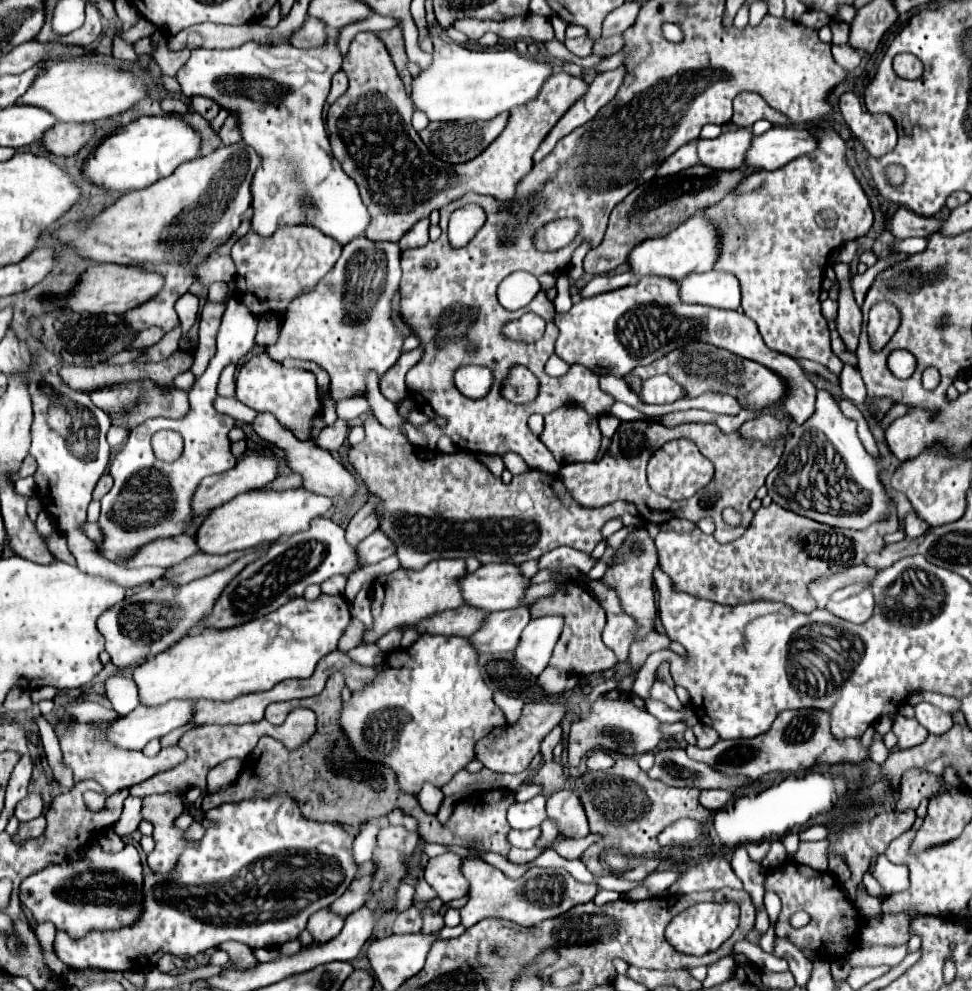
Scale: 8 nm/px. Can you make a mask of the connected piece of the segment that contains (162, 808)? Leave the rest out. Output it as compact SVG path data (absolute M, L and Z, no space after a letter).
M150 795L142 801L142 817L154 825L156 847L148 855L148 865L152 871L168 873L178 855L186 847L194 847L196 841L186 841L184 831L174 827L174 819L184 811L182 795Z

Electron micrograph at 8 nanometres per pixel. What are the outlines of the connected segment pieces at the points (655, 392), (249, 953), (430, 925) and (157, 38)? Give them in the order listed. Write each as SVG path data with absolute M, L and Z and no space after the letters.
M658 375L648 381L642 381L640 387L640 399L646 403L658 403L658 405L674 403L676 399L682 399L684 389L678 387L670 377Z
M226 941L220 945L222 949L230 951L230 961L232 961L232 969L242 971L242 967L254 967L254 963L258 963L258 959L254 957L254 951L238 941Z
M428 907L422 909L422 917L424 917L424 923L422 923L420 933L424 935L436 935L444 927L444 919L440 915L434 915Z
M154 31L152 33L152 45L154 45L154 61L158 63L160 71L168 77L174 77L178 73L178 69L188 61L190 57L190 49L182 49L182 51L170 51L168 49L168 39L162 37L162 31Z

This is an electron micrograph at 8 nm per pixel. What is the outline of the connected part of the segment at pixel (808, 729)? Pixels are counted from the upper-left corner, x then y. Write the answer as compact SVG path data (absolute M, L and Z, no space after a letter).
M802 709L802 711L784 711L778 715L778 719L774 721L774 725L770 727L770 731L752 737L752 739L736 739L736 741L718 741L716 745L708 747L708 749L700 749L696 745L688 745L686 747L688 755L696 761L704 761L708 765L712 765L714 769L734 775L734 773L742 773L748 775L752 779L758 779L764 773L770 773L774 769L808 769L814 763L822 761L826 765L834 765L834 763L860 763L870 759L872 763L880 765L886 761L888 757L888 749L884 747L884 743L878 739L870 745L870 751L866 751L860 745L860 739L844 739L838 741L830 735L830 719L826 711L818 711L818 709Z

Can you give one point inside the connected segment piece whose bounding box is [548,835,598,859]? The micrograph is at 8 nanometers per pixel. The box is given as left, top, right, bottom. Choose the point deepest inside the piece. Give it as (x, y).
(571, 848)

